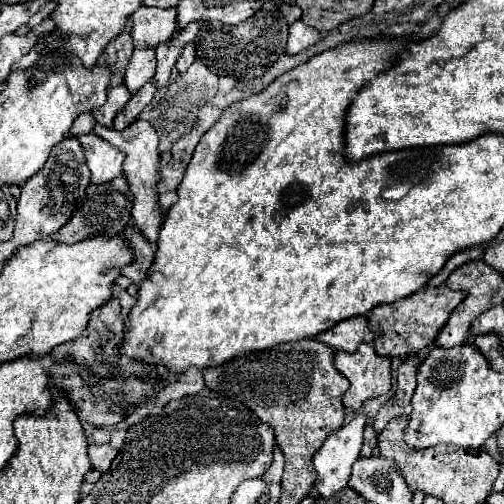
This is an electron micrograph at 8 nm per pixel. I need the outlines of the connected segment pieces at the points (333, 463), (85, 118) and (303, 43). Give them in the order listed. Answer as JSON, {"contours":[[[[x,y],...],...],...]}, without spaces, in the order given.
{"contours":[[[[354,416],[348,424],[330,432],[324,446],[316,452],[316,490],[322,496],[332,496],[346,486],[346,480],[350,478],[350,468],[362,450],[364,426],[366,416]]],[[[85,112],[76,118],[72,125],[72,130],[68,132],[70,136],[80,136],[80,134],[88,134],[93,131],[95,124],[92,112]]],[[[302,20],[294,22],[290,26],[290,34],[288,34],[288,44],[286,44],[286,54],[298,54],[300,50],[316,44],[320,40],[320,34],[318,30],[306,26]]]]}

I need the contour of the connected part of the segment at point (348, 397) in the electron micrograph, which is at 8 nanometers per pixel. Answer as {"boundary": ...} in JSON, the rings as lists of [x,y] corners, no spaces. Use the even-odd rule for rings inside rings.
{"boundary":[[[360,344],[354,352],[336,352],[334,368],[350,380],[350,388],[342,400],[352,412],[356,412],[364,400],[390,390],[390,358],[376,354],[370,344]]]}

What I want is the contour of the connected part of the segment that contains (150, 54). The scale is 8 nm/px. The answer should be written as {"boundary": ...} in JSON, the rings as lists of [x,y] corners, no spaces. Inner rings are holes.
{"boundary":[[[136,48],[130,58],[130,64],[126,68],[126,76],[124,76],[124,86],[128,88],[128,92],[136,94],[146,82],[150,82],[154,78],[154,70],[156,70],[154,50]]]}

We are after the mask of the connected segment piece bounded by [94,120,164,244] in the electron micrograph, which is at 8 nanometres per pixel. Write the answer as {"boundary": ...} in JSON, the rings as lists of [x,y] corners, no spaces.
{"boundary":[[[136,120],[134,124],[130,124],[126,130],[116,132],[114,128],[102,128],[100,124],[94,126],[94,132],[108,140],[110,144],[114,144],[116,148],[120,148],[126,154],[124,160],[124,174],[130,180],[130,190],[134,192],[134,206],[132,206],[132,218],[134,218],[134,228],[150,242],[156,244],[158,240],[158,230],[162,224],[162,210],[158,206],[158,192],[156,192],[156,184],[160,182],[160,170],[158,170],[158,162],[160,162],[160,152],[158,152],[158,134],[152,128],[150,122],[142,122]]]}

